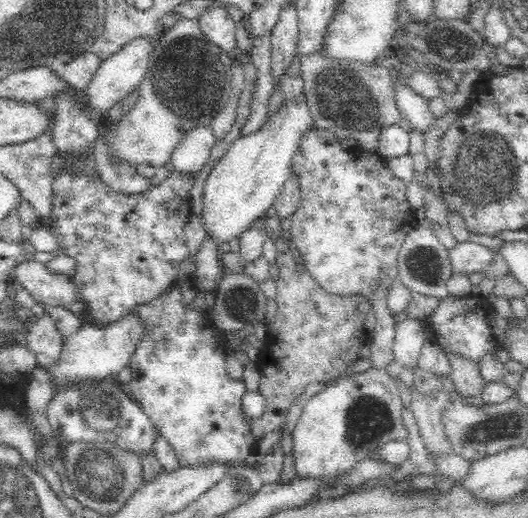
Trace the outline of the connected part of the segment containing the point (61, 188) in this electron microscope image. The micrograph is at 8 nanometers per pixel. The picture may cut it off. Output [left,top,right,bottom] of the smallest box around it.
[47,93,201,327]

